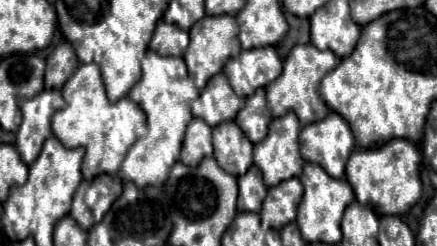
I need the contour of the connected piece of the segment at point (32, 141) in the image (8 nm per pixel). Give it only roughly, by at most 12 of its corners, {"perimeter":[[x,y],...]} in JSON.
{"perimeter":[[58,89],[20,101],[16,151],[26,165],[52,135],[52,115],[62,107]]}

